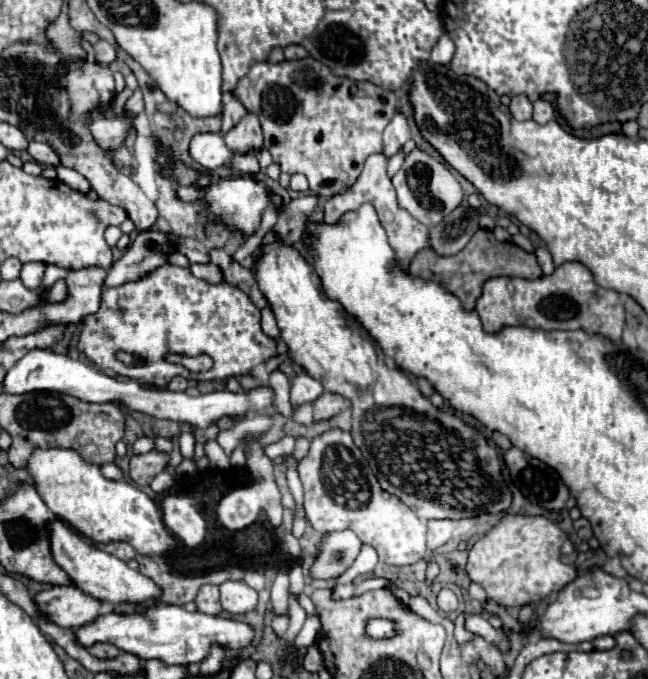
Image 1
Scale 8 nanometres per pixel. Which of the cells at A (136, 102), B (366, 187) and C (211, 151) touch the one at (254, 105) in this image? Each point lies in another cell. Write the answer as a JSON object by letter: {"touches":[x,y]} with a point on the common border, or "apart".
{"A":"apart","B":{"touches":[358,176]},"C":"apart"}

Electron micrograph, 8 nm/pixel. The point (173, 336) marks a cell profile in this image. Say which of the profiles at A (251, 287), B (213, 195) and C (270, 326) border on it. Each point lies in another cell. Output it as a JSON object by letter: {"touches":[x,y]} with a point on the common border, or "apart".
{"A":{"touches":[243,292]},"B":"apart","C":{"touches":[262,328]}}

